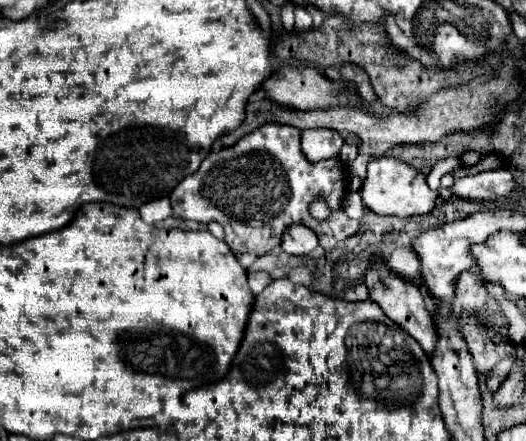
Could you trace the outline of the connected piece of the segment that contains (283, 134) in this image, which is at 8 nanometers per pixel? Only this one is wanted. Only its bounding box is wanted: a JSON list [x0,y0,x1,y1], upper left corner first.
[169,124,359,256]

